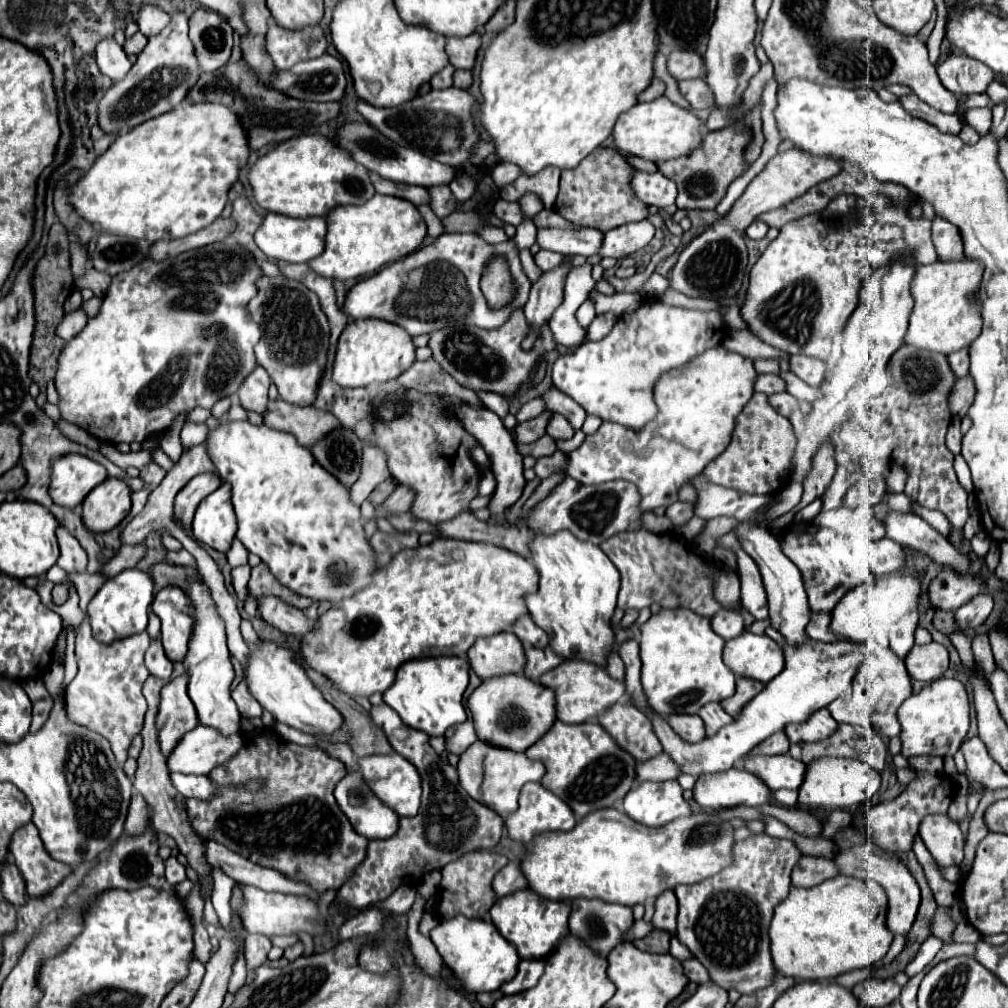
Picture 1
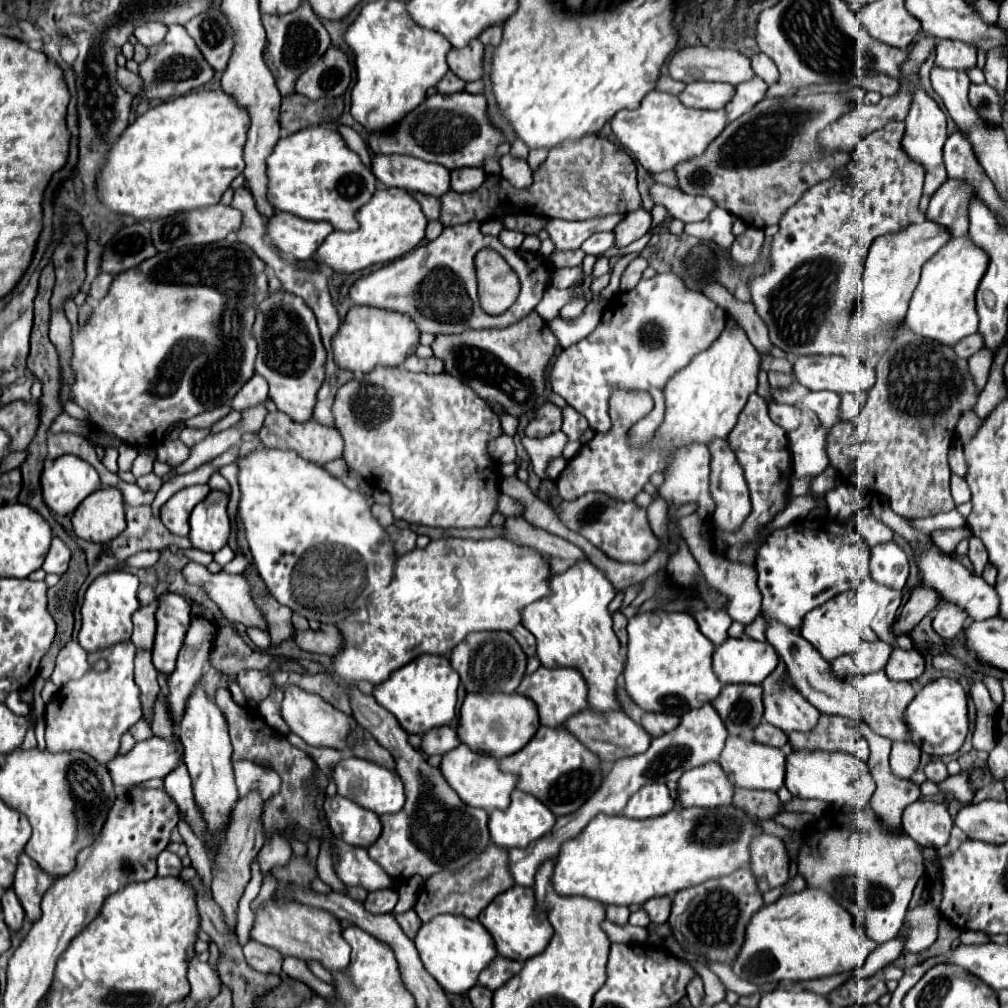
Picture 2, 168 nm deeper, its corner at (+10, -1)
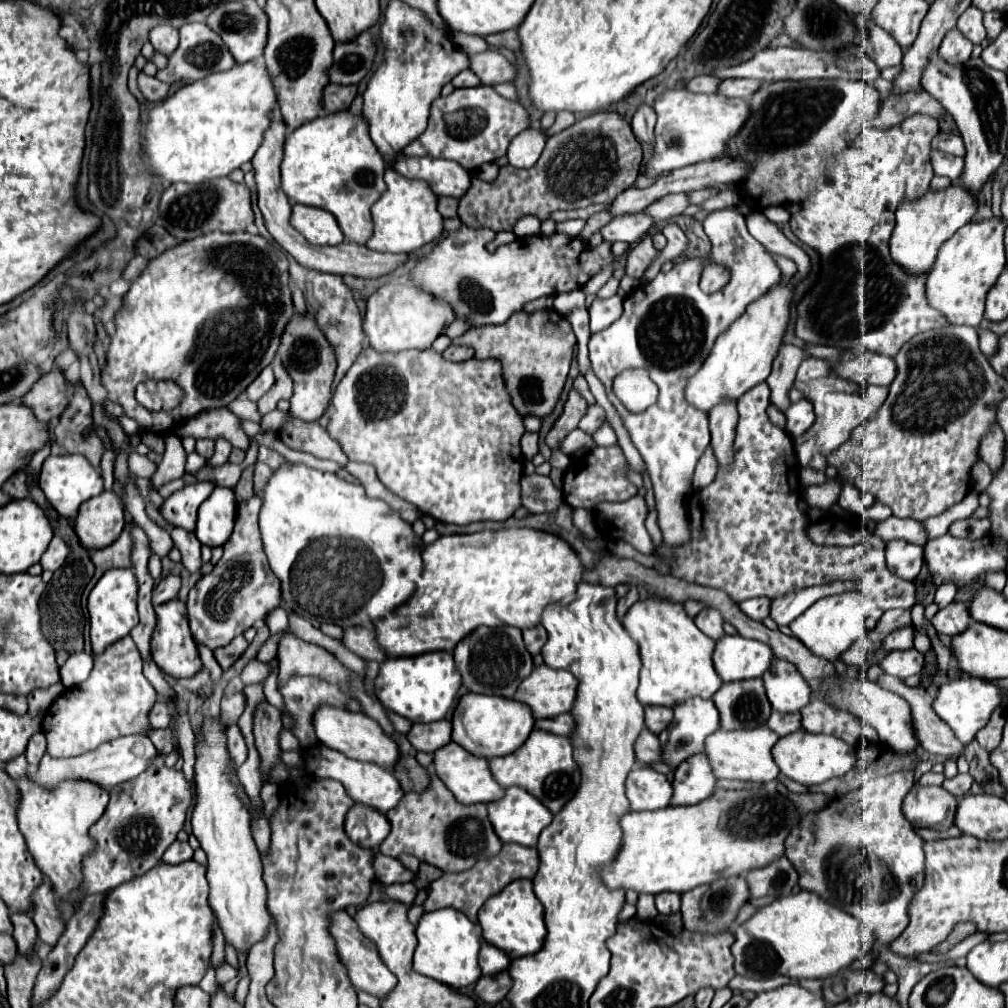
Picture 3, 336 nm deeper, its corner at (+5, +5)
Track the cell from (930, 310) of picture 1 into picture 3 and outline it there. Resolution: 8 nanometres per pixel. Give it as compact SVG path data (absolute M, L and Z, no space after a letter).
M1003 217L967 223L949 241L945 241L945 245L941 245L939 257L929 273L927 301L935 309L939 309L947 317L947 321L951 321L951 325L979 327L987 293L1005 269L1005 229L1007 225Z

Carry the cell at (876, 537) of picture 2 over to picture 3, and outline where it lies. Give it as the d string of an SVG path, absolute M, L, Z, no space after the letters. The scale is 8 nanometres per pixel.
M889 517L881 523L877 523L875 531L883 541L893 541L893 539L903 539L915 545L925 545L927 543L927 531L921 521L915 519L899 519L899 517Z

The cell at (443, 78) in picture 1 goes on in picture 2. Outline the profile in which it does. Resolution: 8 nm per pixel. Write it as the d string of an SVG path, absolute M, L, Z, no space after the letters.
M448 71L448 73L438 81L438 85L436 85L436 91L438 91L438 93L456 93L456 91L460 91L460 89L464 89L464 81L458 79L452 71Z

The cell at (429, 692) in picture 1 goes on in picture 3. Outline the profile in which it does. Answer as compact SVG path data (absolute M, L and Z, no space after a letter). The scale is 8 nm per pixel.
M433 651L415 657L389 657L381 663L375 679L375 693L379 701L411 723L431 723L443 719L451 709L459 687L461 675L455 669L453 655L447 651Z

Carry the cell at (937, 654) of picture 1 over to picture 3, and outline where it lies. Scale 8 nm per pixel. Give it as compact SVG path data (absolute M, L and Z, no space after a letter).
M917 649L891 651L885 655L883 661L879 661L879 667L887 675L905 679L909 675L917 675L923 669L923 655Z

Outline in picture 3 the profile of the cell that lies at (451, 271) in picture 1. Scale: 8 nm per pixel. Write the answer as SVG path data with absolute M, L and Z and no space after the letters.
M463 225L425 255L409 277L425 291L445 299L455 309L457 319L467 319L473 325L489 325L503 323L533 299L581 289L601 269L613 267L617 261L609 241L589 247L581 237L557 231L551 235L519 237L509 245L499 245L495 251L487 249L491 241L495 241L491 229L469 229Z

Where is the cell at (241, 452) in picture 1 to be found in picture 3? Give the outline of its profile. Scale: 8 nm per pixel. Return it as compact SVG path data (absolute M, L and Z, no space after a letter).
M283 465L283 467L279 467L273 473L273 477L269 479L269 483L265 487L265 493L263 493L263 507L261 507L261 515L259 515L259 527L261 527L261 537L263 537L263 545L265 545L269 565L273 569L273 573L279 577L279 581L281 581L283 603L289 605L299 617L317 619L319 623L333 623L333 625L339 625L339 627L371 625L373 621L383 619L387 613L393 613L397 607L407 603L411 599L411 595L417 591L417 577L423 571L423 559L421 559L423 547L417 547L417 545L421 545L421 537L415 535L413 527L407 521L403 521L401 515L397 511L393 511L385 501L369 499L361 485L347 483L347 481L339 479L335 473L323 473L323 471L311 469L307 465Z

